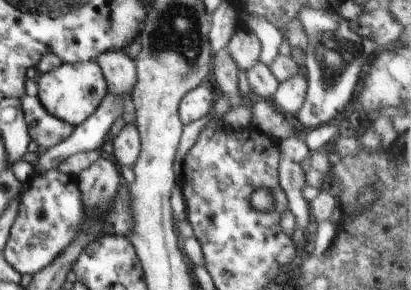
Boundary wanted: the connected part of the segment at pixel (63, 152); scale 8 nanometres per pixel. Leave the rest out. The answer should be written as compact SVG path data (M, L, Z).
M107 94L96 108L96 112L90 118L86 118L80 126L75 126L66 140L46 149L44 154L38 155L37 161L33 164L33 176L40 176L46 174L48 170L57 169L60 162L78 152L100 149L114 122L124 114L126 99L124 96Z

